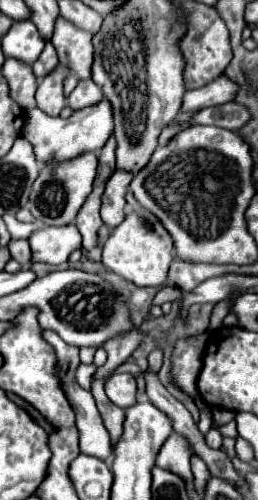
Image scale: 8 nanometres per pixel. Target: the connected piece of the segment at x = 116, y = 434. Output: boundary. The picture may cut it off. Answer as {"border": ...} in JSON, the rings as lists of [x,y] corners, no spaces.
{"border":[[[98,379],[92,383],[92,395],[94,395],[94,401],[96,401],[96,407],[102,415],[102,421],[104,421],[104,427],[108,429],[110,433],[110,439],[112,439],[112,447],[118,443],[120,435],[122,435],[122,423],[124,423],[124,409],[118,409],[116,405],[110,405],[110,401],[106,401],[106,393],[102,393],[102,381],[104,379]]]}

